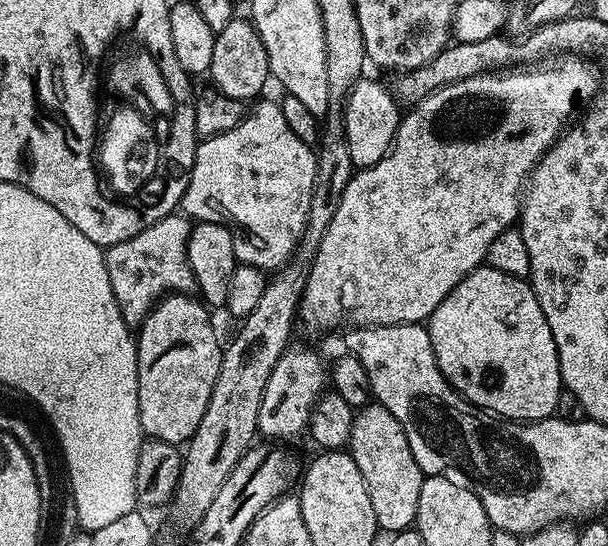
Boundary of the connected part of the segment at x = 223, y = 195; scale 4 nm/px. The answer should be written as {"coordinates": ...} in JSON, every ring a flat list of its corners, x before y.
{"coordinates":[[277,102,257,103,253,104,254,112,251,115,249,112,232,129,203,138,197,144,195,163,180,207,191,220,229,227,240,240,234,244,234,253,243,264,277,269,294,252,302,226,306,223,316,181,316,155,311,144,300,141,300,137,292,133]]}

